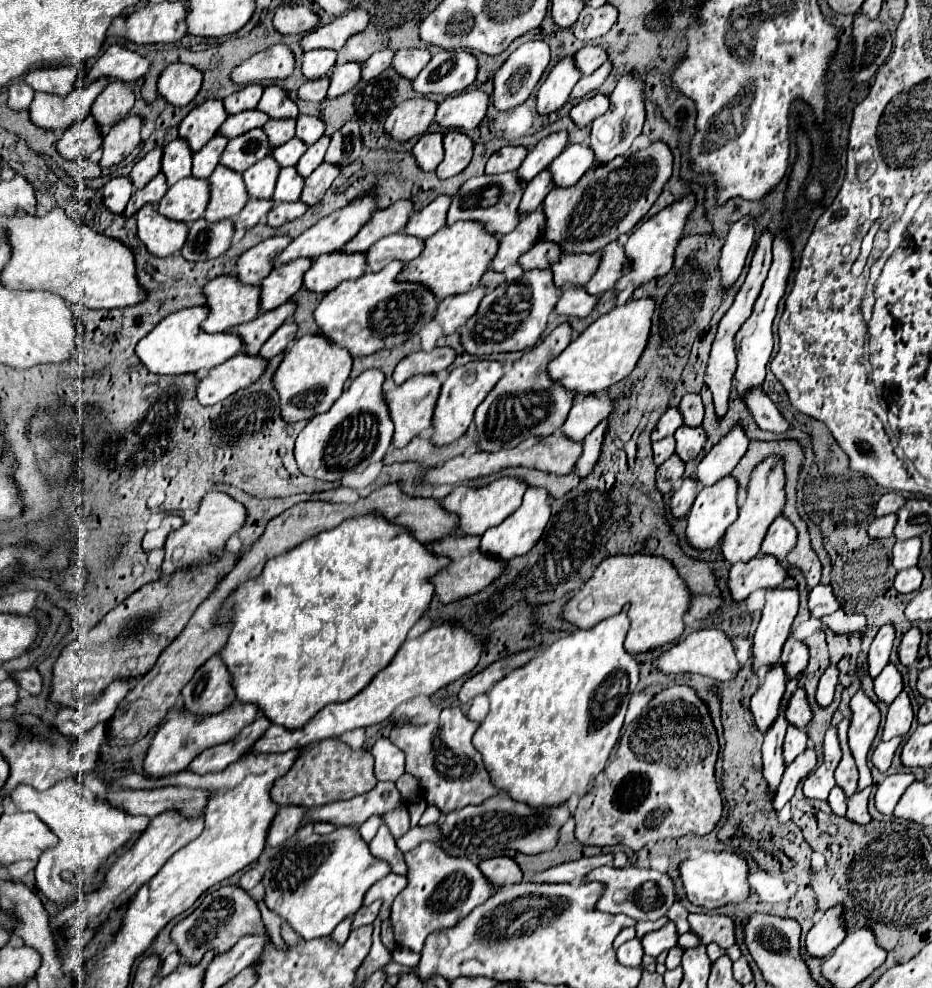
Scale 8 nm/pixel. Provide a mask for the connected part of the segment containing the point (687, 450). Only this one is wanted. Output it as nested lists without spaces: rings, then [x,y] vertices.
[[[681,426],[681,428],[675,432],[675,442],[677,442],[675,454],[677,454],[683,462],[689,462],[689,460],[693,460],[693,458],[701,452],[705,440],[707,440],[707,436],[705,436],[705,432],[703,432],[701,426],[697,426],[697,428]]]

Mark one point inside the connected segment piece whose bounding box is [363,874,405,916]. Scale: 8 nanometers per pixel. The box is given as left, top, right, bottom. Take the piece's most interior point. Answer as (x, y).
(386, 888)

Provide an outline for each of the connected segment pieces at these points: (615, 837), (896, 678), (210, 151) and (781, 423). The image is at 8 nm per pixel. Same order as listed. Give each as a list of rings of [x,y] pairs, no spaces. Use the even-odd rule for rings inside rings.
[[[669,686],[653,696],[643,714],[635,718],[619,738],[615,760],[605,768],[605,782],[587,792],[575,812],[575,836],[585,846],[623,844],[641,850],[649,842],[679,838],[685,834],[709,834],[723,812],[719,784],[715,780],[715,760],[719,752],[717,732],[711,724],[707,706],[689,686]]]
[[[889,664],[875,680],[875,686],[873,686],[877,698],[885,704],[891,704],[895,700],[895,696],[903,690],[903,678],[897,670],[895,664]]]
[[[215,136],[199,152],[193,154],[193,178],[205,180],[213,174],[213,170],[217,168],[217,160],[221,158],[221,152],[225,150],[227,142],[229,140],[225,140],[223,136]]]
[[[759,388],[757,392],[753,392],[753,396],[749,396],[749,410],[761,430],[769,430],[773,434],[785,434],[789,430],[789,422],[779,414],[769,396]]]

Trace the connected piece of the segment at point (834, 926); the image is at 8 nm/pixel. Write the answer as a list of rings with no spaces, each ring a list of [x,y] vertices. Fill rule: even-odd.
[[[841,908],[825,912],[805,936],[805,950],[811,958],[827,958],[843,940],[845,928],[841,928]]]

